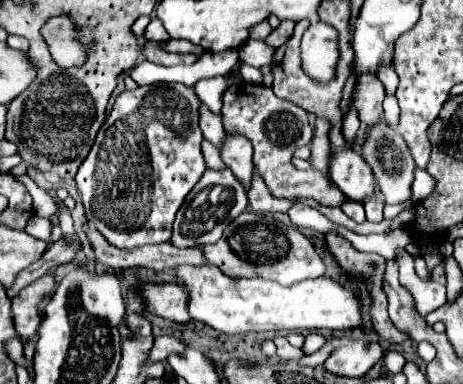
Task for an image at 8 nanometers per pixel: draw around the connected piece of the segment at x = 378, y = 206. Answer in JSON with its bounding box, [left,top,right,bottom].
[364,197,384,223]

